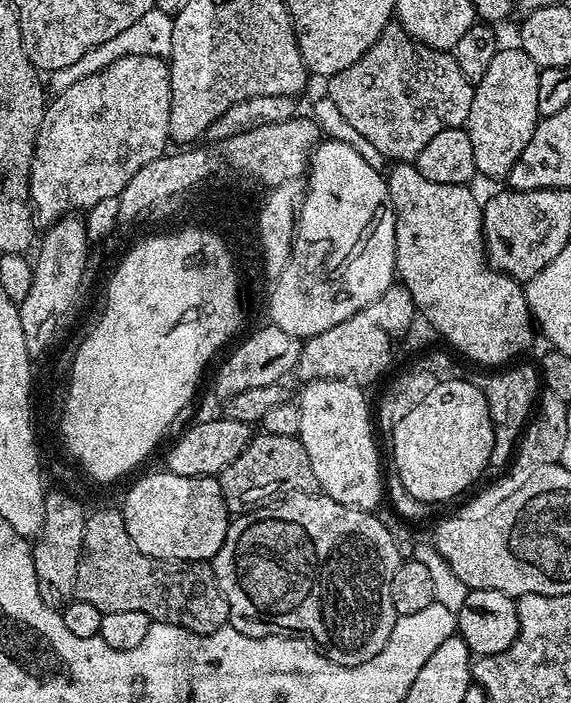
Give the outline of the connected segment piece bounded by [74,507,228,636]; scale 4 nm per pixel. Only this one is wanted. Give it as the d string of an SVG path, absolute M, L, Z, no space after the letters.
M119 507L87 513L74 596L90 602L90 606L98 606L103 613L139 610L155 623L178 626L196 636L209 636L228 624L228 603L212 573L211 563L159 560L142 554L130 542L130 534L126 534L124 514Z

